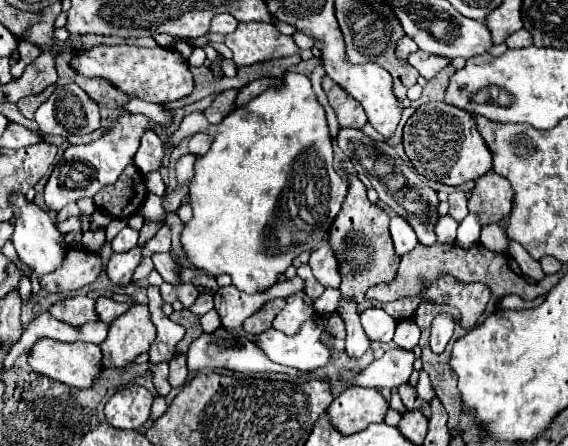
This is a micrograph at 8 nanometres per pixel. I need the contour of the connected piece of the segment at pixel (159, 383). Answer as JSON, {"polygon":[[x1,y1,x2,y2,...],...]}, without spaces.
{"polygon":[[162,362,159,364,152,364,150,368,152,371,152,381,157,394,166,396,172,389,168,382,169,363]]}

